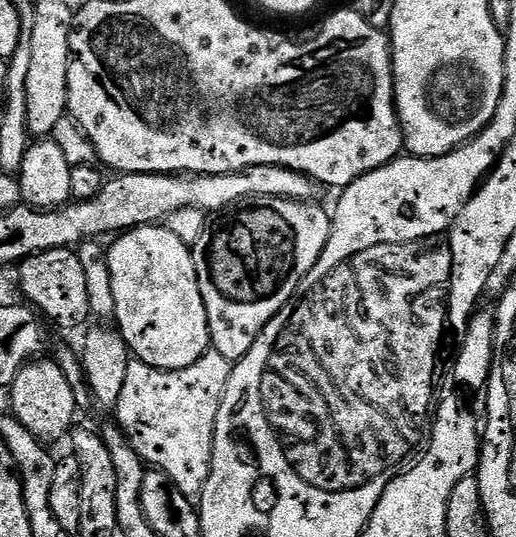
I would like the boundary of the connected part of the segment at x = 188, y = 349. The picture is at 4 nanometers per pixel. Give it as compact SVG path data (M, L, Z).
M164 225L133 227L116 241L113 247L107 248L110 285L114 285L114 323L121 337L128 342L129 352L139 362L163 371L177 371L194 365L194 361L210 349L210 340L206 305L198 289L198 273L190 247Z

